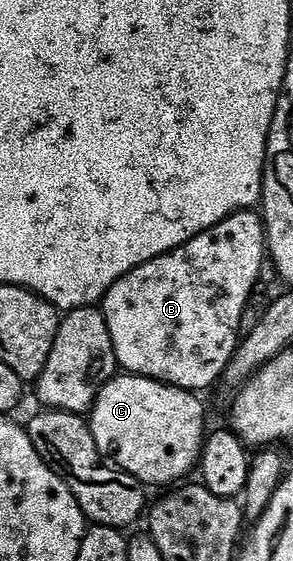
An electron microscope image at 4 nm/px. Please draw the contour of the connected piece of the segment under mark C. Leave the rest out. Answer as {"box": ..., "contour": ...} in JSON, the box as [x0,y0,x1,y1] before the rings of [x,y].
{"box":[89,373,209,488],"contour":[[[120,373],[101,388],[95,405],[89,411],[91,435],[97,448],[108,462],[129,472],[148,488],[167,486],[170,482],[182,483],[187,473],[194,471],[203,457],[203,443],[209,433],[207,410],[198,393],[157,382],[153,378],[141,378],[137,374]]]}

